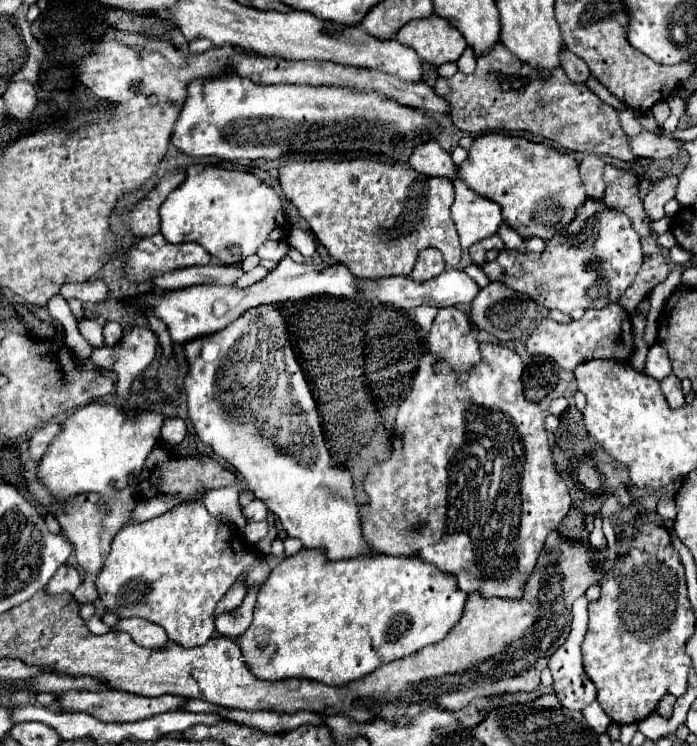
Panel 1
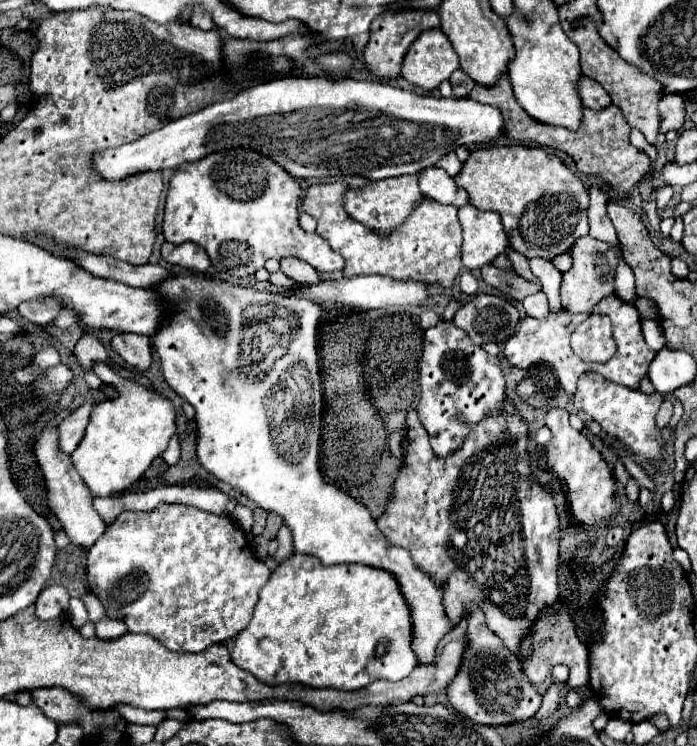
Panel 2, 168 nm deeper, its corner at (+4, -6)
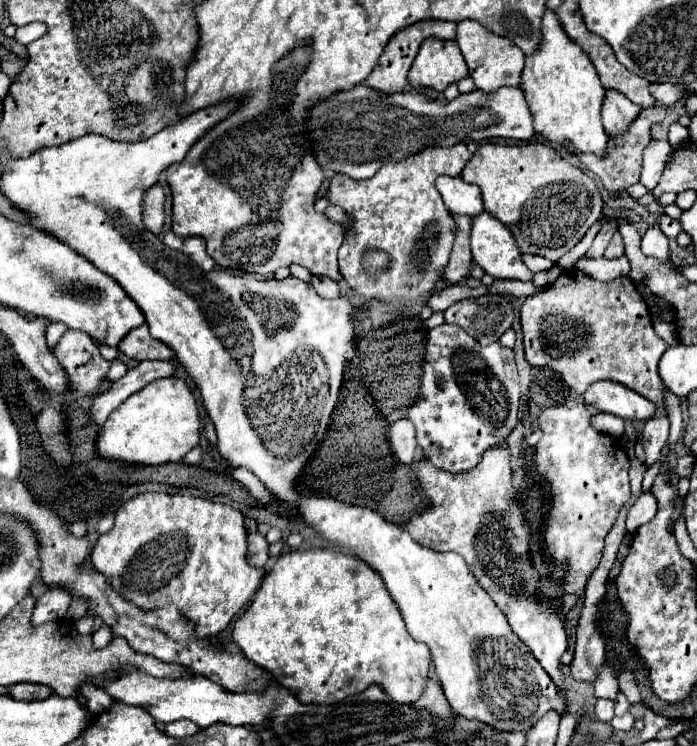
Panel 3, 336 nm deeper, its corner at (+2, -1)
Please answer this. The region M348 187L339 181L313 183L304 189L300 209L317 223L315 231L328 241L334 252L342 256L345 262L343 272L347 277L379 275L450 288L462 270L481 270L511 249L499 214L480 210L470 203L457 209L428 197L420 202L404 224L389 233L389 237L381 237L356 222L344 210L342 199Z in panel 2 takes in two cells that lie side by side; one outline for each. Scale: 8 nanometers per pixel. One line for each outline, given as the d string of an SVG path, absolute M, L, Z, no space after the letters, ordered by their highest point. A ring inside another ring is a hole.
M339 181L330 184L313 183L304 189L300 209L317 223L315 231L328 241L334 252L342 256L345 276L379 275L399 281L452 287L456 277L464 270L461 260L463 231L456 207L439 204L425 197L404 224L389 233L389 237L381 237L377 232L356 222L344 210L342 199L348 187Z
M469 203L458 209L458 218L463 231L464 269L481 270L511 249L499 214L480 210Z

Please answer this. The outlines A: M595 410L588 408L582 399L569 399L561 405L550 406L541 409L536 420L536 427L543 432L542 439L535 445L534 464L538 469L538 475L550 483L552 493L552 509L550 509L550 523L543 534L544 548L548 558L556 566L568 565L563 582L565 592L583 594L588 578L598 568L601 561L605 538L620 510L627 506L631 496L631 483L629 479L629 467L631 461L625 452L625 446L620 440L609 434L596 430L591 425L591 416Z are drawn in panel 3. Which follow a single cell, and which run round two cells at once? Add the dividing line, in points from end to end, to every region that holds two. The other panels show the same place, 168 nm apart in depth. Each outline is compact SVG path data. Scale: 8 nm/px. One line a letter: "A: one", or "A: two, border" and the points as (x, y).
A: one

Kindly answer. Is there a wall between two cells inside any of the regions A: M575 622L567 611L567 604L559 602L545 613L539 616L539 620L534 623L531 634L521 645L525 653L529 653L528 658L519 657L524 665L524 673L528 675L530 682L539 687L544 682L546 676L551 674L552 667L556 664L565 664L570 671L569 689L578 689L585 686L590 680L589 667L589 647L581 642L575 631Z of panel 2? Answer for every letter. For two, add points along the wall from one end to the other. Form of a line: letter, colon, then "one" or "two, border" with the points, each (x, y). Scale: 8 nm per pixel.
A: one

